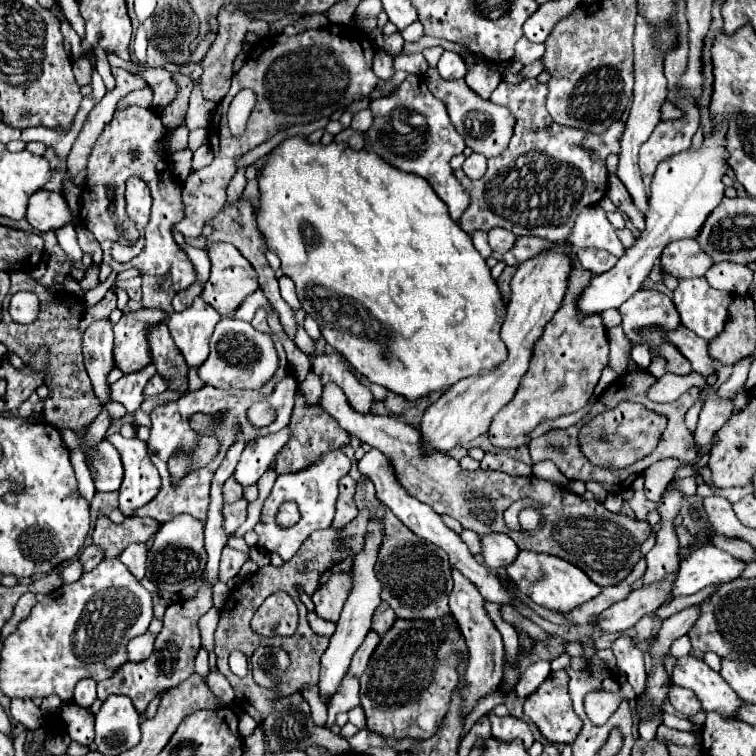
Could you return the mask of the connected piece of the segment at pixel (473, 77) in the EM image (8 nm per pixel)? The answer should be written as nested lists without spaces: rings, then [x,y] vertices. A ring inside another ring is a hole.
[[[476,64],[476,66],[472,66],[472,68],[468,70],[468,74],[466,74],[464,80],[466,80],[466,84],[468,84],[478,96],[488,98],[488,96],[496,90],[496,86],[500,84],[502,76],[500,76],[498,68],[494,68],[494,66]]]

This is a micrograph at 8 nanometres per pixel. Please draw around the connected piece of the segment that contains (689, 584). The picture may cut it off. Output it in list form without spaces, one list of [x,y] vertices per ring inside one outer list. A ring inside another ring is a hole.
[[[708,544],[690,552],[680,564],[674,596],[688,596],[712,584],[726,584],[736,580],[744,572],[746,562],[742,558],[734,558],[728,552]]]

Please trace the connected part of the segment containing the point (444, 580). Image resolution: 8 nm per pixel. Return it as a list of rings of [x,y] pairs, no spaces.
[[[386,510],[386,536],[376,562],[376,576],[382,582],[382,600],[392,606],[398,618],[436,620],[450,614],[448,592],[452,590],[452,570],[448,556],[434,544],[412,534],[390,510]]]

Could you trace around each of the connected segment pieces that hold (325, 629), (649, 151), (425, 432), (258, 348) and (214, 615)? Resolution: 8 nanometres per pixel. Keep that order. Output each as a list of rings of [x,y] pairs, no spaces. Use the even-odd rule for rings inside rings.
[[[314,612],[308,614],[308,620],[310,620],[310,624],[316,628],[316,632],[318,632],[320,636],[330,638],[330,636],[336,632],[336,624],[332,624],[332,622],[328,622],[328,620],[320,620],[320,616],[316,616]]]
[[[682,104],[682,110],[686,116],[682,120],[662,120],[656,126],[656,132],[642,144],[640,148],[640,170],[642,174],[654,174],[656,166],[676,154],[682,152],[690,146],[692,136],[698,130],[698,108],[692,108],[692,104]]]
[[[544,252],[544,256],[536,256],[520,264],[510,282],[512,296],[506,306],[508,312],[502,324],[502,340],[506,342],[508,358],[494,372],[480,372],[450,386],[448,392],[442,394],[440,400],[436,400],[424,412],[420,432],[428,450],[446,452],[456,444],[468,444],[488,432],[488,424],[492,422],[494,414],[514,398],[518,384],[528,370],[534,344],[540,340],[544,326],[562,306],[568,276],[568,256],[560,256],[558,252]]]
[[[224,318],[216,324],[210,338],[210,356],[198,368],[200,378],[214,388],[236,388],[236,390],[258,390],[278,370],[278,352],[272,336],[258,332],[250,322]]]
[[[210,608],[200,620],[198,620],[198,628],[200,628],[200,636],[202,636],[202,646],[212,652],[214,650],[214,632],[220,620],[220,610]]]

